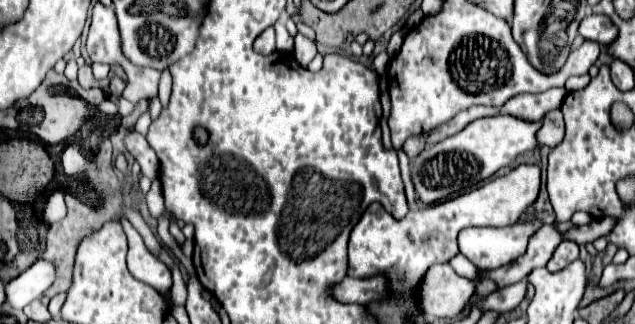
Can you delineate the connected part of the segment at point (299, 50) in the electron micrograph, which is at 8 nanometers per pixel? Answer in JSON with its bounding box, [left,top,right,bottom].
[294,34,318,68]

